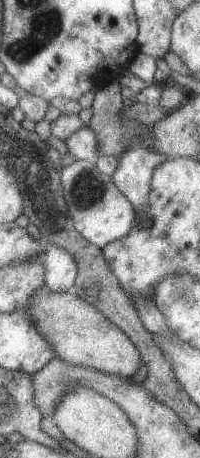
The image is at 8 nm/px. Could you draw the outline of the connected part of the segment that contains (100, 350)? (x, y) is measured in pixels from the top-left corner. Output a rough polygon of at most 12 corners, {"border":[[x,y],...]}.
{"border":[[75,291],[27,311],[68,363],[135,377],[142,349]]}

